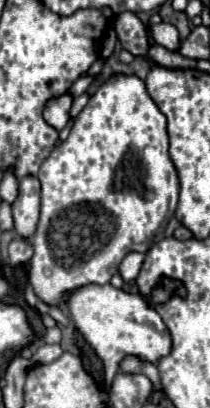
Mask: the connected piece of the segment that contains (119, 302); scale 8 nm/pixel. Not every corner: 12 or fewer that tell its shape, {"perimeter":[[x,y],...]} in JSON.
{"perimeter":[[163,277],[149,297],[107,283],[67,299],[103,361],[106,389],[123,355],[157,365],[171,335],[155,309],[183,283]]}

